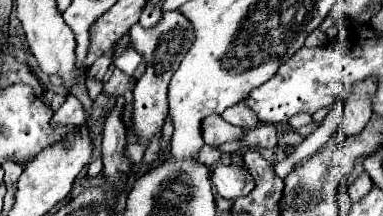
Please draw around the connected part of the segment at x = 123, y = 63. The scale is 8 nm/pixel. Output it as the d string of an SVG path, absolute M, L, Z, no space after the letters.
M130 42L127 49L114 61L114 66L130 76L132 82L136 82L133 73L141 62L142 57L135 51Z

